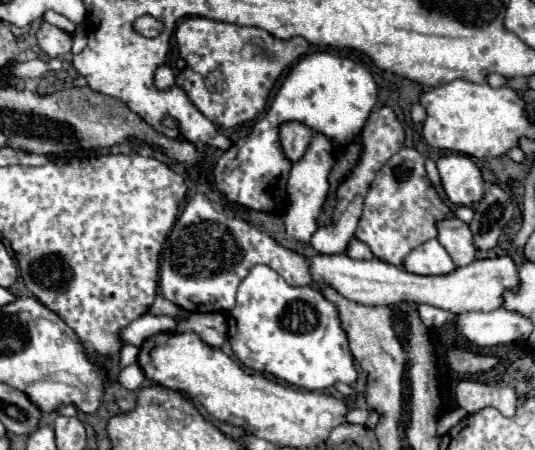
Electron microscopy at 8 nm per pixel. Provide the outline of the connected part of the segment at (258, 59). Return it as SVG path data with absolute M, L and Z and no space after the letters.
M200 16L186 18L176 31L180 56L188 62L178 76L178 86L186 90L194 106L218 128L232 128L254 120L264 110L268 94L282 70L294 64L308 50L308 42L300 36L280 40L262 28L238 26Z

